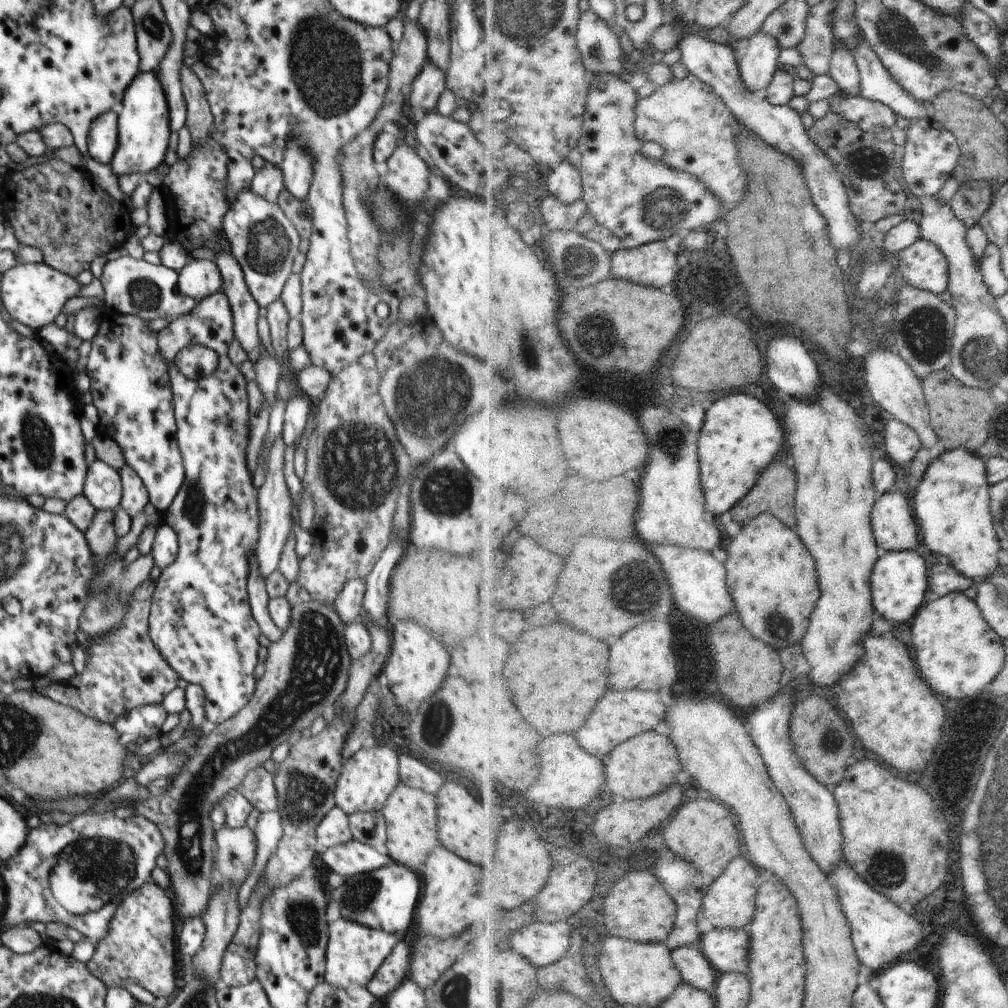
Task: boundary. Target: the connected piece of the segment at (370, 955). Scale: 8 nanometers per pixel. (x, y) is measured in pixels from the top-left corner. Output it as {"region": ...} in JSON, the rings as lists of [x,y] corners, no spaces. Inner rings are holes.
{"region":[[[343,917],[327,926],[329,940],[325,951],[325,982],[335,988],[366,987],[399,940],[398,935],[372,929]]]}

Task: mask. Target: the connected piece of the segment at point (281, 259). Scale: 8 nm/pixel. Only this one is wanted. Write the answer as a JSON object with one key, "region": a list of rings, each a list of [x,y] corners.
{"region":[[[249,188],[229,206],[222,230],[232,248],[234,259],[243,271],[251,298],[260,307],[268,307],[280,297],[281,290],[292,273],[293,259],[299,253],[297,231],[278,204],[268,203],[253,194]]]}

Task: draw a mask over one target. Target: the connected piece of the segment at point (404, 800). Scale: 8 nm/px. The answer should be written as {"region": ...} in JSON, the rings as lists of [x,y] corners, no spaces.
{"region":[[[399,783],[396,789],[388,796],[384,807],[381,809],[386,824],[387,833],[387,852],[388,856],[396,863],[402,864],[407,868],[416,870],[418,866],[422,868],[434,849],[434,846],[439,845],[438,826],[437,826],[437,801],[434,795],[425,791],[413,788],[403,783]]]}

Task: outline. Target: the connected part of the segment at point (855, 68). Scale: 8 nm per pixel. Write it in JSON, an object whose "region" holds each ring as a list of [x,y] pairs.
{"region":[[[846,45],[836,46],[831,62],[831,75],[848,96],[861,97],[861,71],[855,52]]]}

